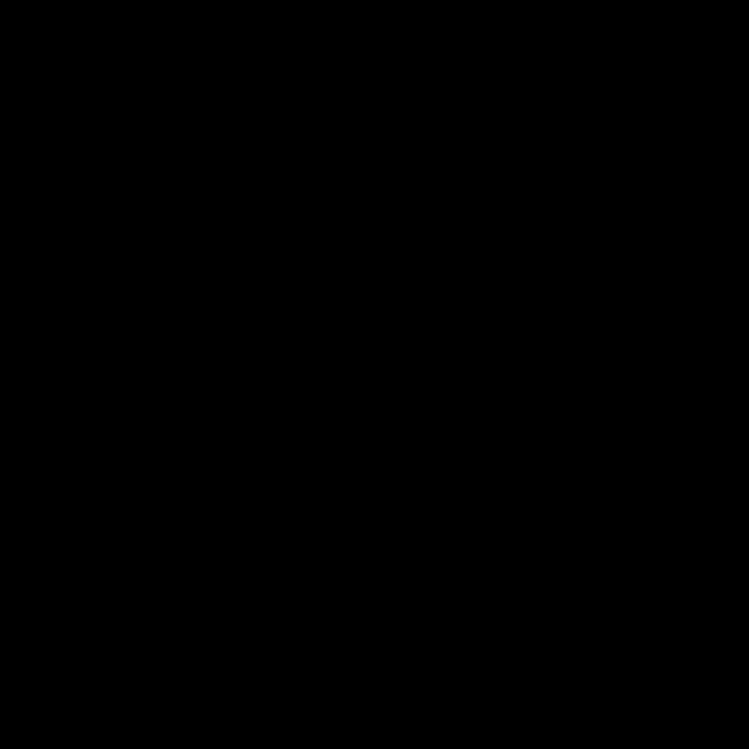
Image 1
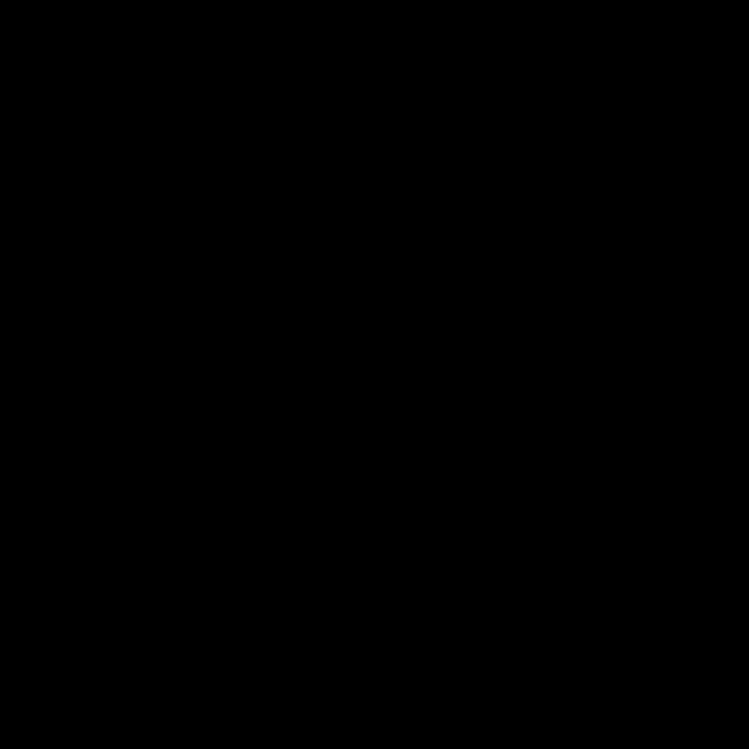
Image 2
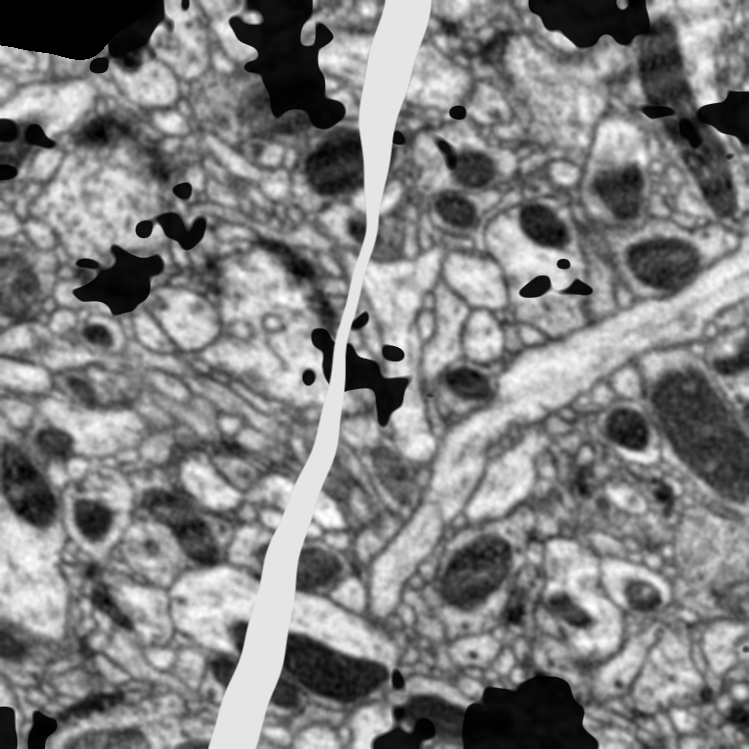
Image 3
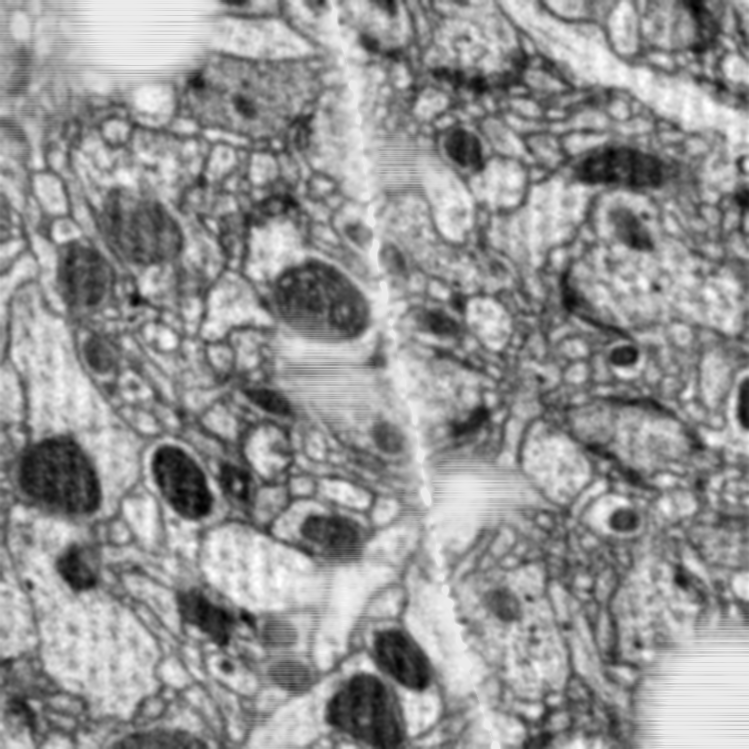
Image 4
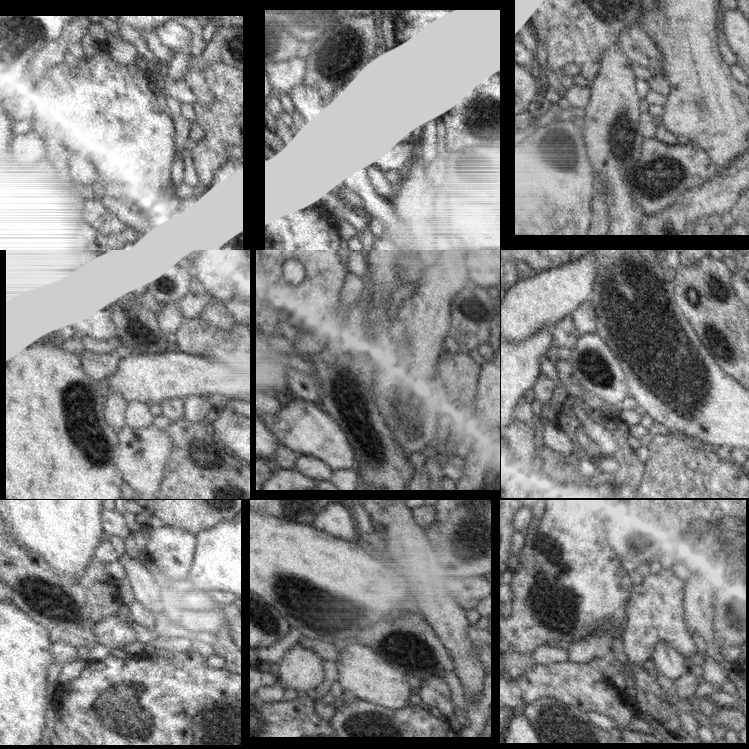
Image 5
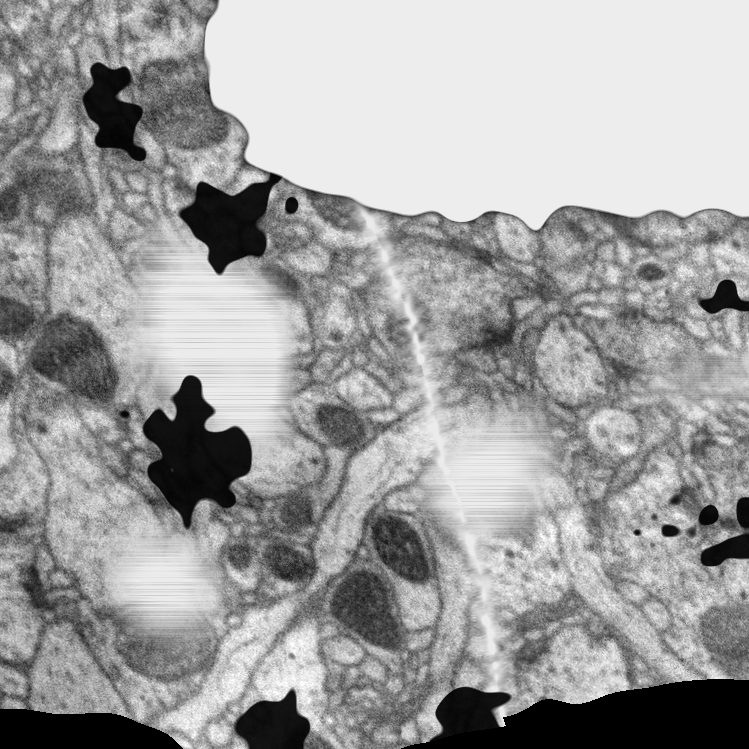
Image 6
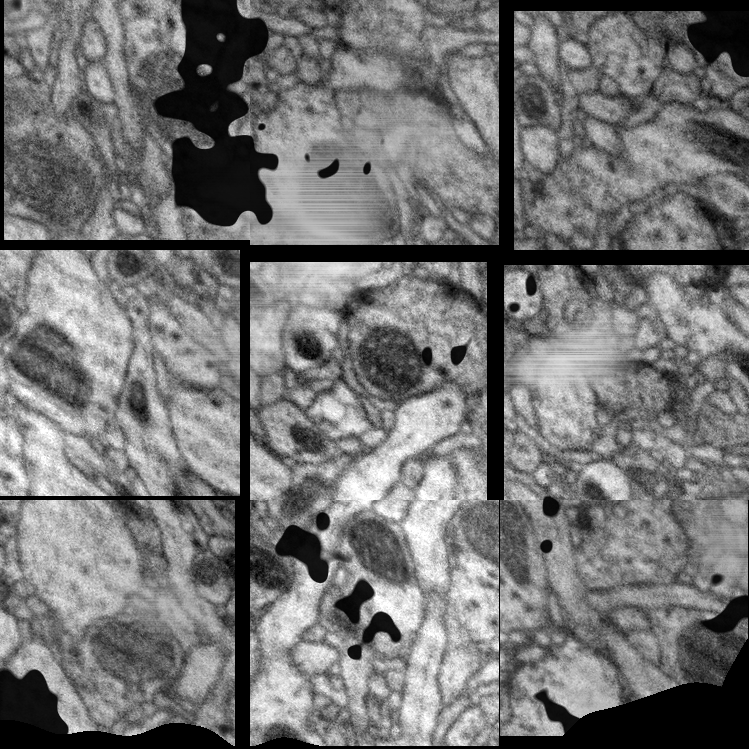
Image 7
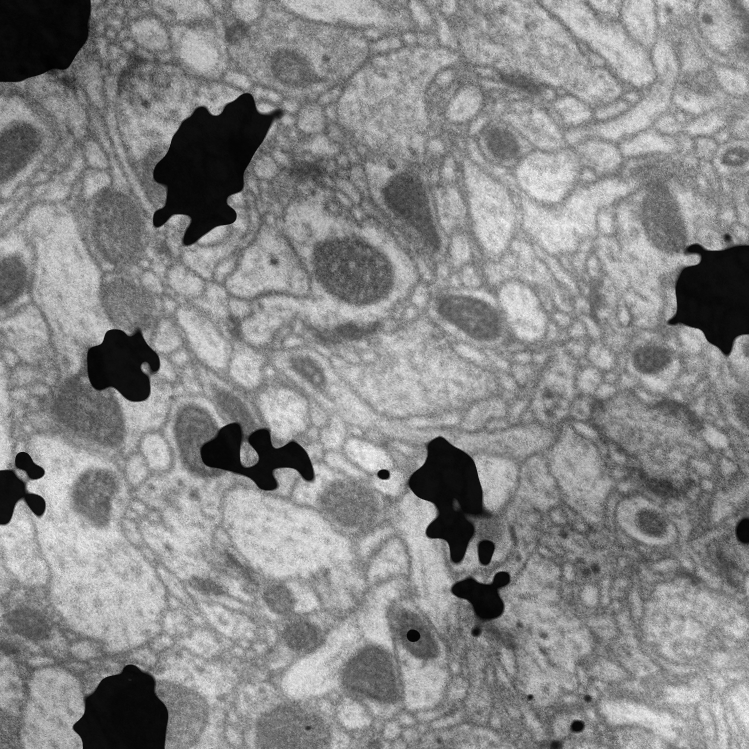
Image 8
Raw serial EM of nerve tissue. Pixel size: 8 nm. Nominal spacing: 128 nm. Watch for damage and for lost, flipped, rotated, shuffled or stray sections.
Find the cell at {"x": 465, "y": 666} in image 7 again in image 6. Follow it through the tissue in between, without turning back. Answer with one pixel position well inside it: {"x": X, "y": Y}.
{"x": 467, "y": 681}

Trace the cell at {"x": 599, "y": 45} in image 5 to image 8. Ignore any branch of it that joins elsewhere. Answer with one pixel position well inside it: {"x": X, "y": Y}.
{"x": 503, "y": 28}

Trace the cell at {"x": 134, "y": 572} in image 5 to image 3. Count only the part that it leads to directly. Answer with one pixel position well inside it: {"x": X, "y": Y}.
{"x": 131, "y": 658}

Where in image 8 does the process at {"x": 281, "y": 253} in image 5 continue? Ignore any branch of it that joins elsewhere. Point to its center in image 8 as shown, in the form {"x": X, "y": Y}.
{"x": 358, "y": 272}

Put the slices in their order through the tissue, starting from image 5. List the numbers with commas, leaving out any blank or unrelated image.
5, 3, 8, 4, 6, 7

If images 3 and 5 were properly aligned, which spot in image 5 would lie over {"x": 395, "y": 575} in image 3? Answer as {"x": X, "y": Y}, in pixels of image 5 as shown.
{"x": 388, "y": 515}

